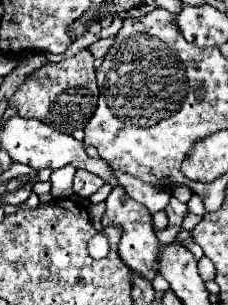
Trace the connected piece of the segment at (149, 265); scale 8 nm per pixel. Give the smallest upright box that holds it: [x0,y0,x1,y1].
[103,186,159,280]

